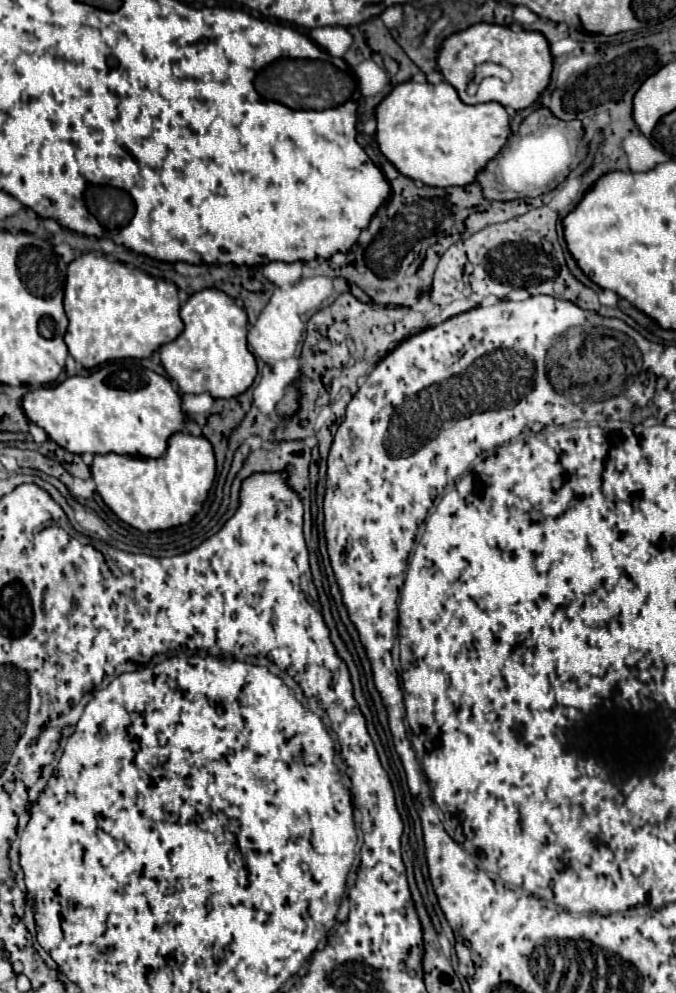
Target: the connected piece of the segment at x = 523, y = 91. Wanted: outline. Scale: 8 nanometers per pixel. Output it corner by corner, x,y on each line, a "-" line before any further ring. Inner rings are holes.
474,24
466,30
452,34
442,42
442,50
438,50
438,70
444,76
444,80
458,92
460,100
464,104
480,104
480,102
498,102
504,108
522,110
528,108
540,92
548,86
550,72
552,72
552,56
546,38
540,32
528,32
528,30
514,30
510,26
498,26
498,24
-
482,62
496,62
506,66
512,72
512,80
508,84
504,82
486,82
486,92
480,96
468,96
466,94
466,82
472,76
474,66

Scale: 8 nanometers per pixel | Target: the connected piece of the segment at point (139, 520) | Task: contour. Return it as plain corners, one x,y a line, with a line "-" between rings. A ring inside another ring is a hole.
176,432
170,436
168,448
160,458
96,454
90,470
106,506
132,528
150,532
168,530
192,520
208,496
216,474
216,460
204,436

